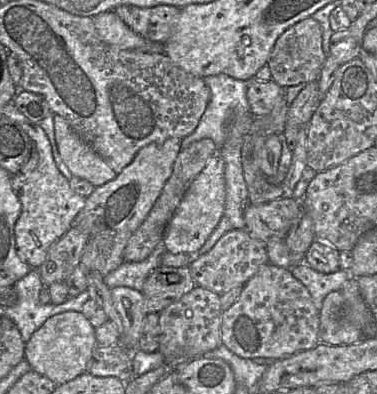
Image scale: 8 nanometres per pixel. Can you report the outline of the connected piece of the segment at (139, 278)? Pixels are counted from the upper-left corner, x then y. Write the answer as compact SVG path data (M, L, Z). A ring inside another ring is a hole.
M162 239L146 259L140 262L123 261L115 270L104 276L104 283L110 289L124 286L142 292L146 278L151 271L162 265L161 258L166 251Z

